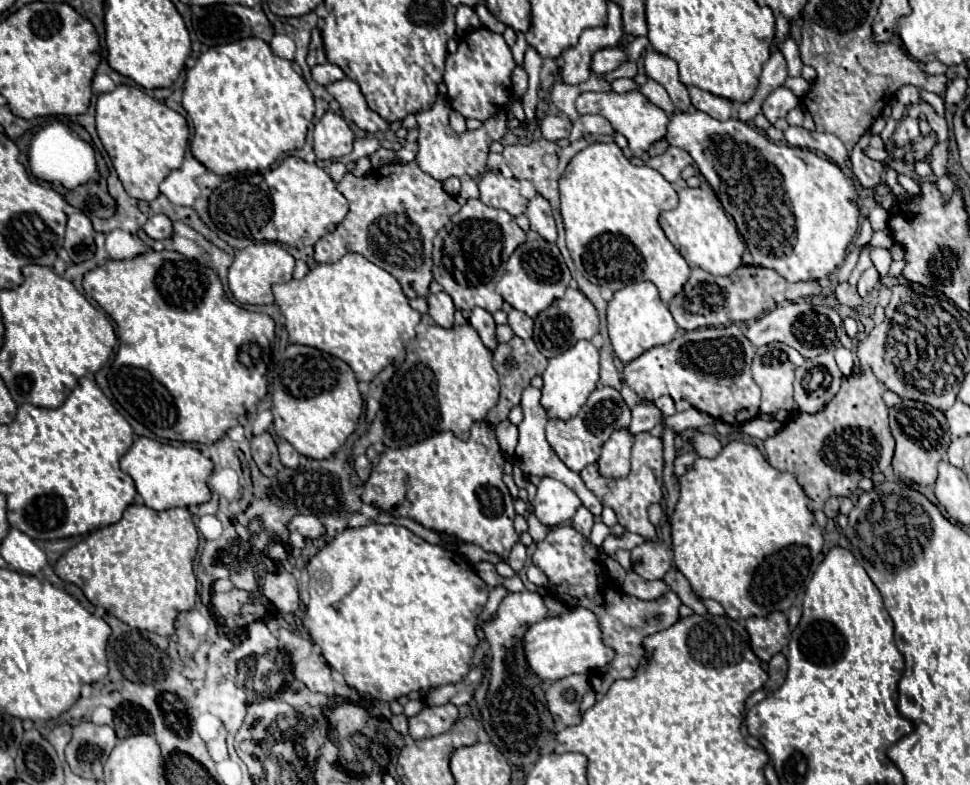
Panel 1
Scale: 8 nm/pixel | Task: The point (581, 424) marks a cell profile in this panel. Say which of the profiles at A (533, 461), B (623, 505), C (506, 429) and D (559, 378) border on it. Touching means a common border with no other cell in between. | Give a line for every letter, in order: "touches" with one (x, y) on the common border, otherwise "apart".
A: touches (555, 451)
B: touches (587, 464)
C: apart
D: touches (578, 410)

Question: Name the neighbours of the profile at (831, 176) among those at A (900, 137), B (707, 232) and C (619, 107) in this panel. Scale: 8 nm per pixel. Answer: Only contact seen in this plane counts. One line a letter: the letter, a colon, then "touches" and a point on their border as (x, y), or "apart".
A: apart
B: touches (727, 214)
C: touches (667, 125)

